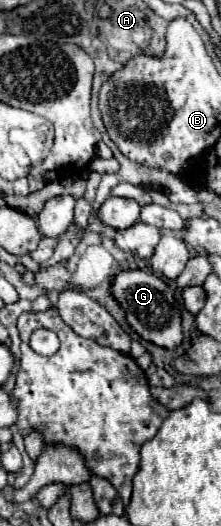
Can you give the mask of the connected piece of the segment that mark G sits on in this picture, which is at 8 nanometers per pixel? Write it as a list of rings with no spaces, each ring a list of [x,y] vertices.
[[[127,269],[119,271],[111,281],[111,297],[121,305],[129,327],[145,341],[155,343],[157,347],[165,347],[169,351],[181,347],[183,343],[183,327],[181,327],[181,311],[175,299],[175,291],[161,277],[149,273],[147,269]]]

